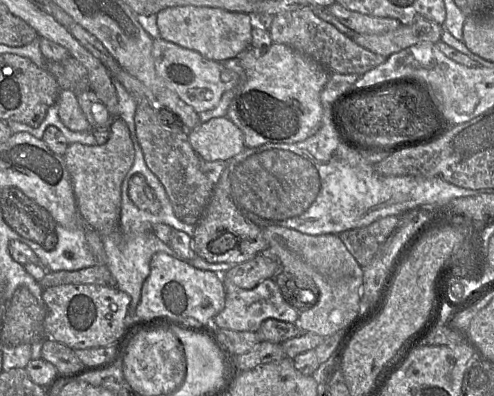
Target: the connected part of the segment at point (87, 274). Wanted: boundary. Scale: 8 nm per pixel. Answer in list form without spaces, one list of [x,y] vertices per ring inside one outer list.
[[[95,265],[76,271],[47,271],[39,281],[43,289],[66,284],[95,284],[116,288],[117,282],[106,265]]]

